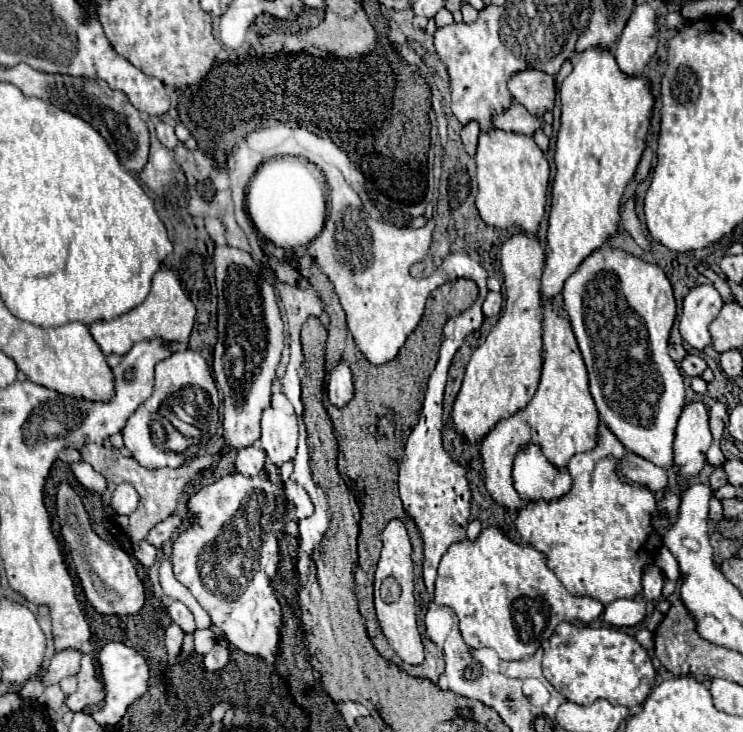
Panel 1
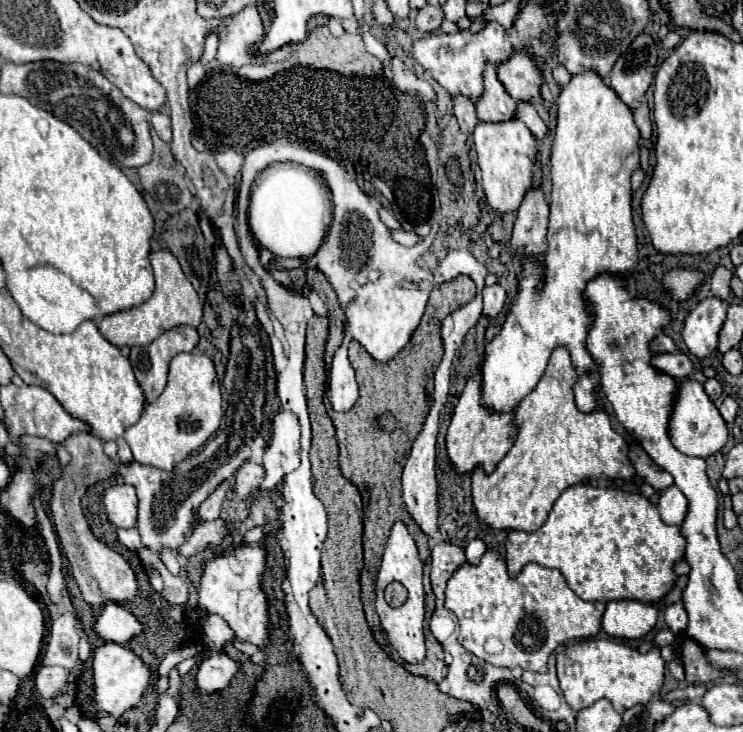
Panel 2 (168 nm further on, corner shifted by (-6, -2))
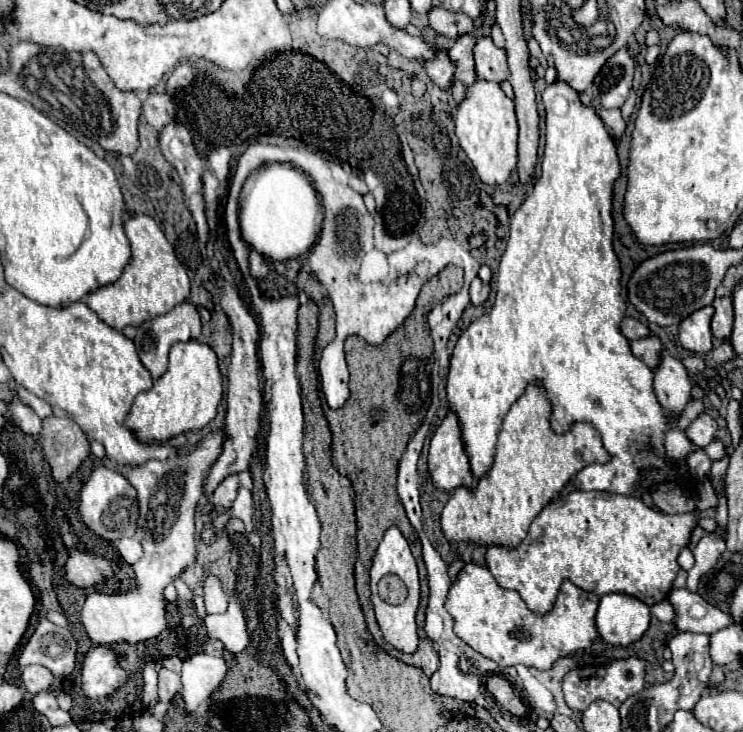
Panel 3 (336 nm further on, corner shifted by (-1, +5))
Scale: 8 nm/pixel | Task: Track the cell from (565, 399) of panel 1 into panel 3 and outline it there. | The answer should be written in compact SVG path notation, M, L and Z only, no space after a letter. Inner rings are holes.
M528 384L524 394L518 398L518 402L512 404L502 422L492 468L480 478L476 488L462 486L450 496L442 512L442 530L448 540L472 540L478 544L502 544L508 548L516 548L526 538L530 522L554 496L558 496L564 490L564 486L582 468L590 464L606 464L606 460L610 460L610 452L606 452L602 438L598 436L598 430L590 422L574 422L568 432L558 434L550 426L550 416L552 404L546 396L546 388L542 384Z

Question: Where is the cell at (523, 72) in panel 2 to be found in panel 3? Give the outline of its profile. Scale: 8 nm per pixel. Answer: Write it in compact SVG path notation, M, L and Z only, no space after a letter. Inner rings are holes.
M482 36L476 40L474 46L474 60L476 60L476 74L482 80L490 82L504 82L510 80L510 70L506 64L506 50L498 48L490 36Z

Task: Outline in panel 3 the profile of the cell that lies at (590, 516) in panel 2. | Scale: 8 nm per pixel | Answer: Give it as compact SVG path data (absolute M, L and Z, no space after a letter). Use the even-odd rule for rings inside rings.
M572 490L552 500L534 518L534 522L530 524L528 536L516 548L490 546L486 552L486 566L490 568L490 572L494 574L496 582L502 588L516 590L522 596L522 600L528 604L528 608L538 614L544 614L552 608L564 578L568 578L578 588L586 592L594 592L598 596L604 596L610 592L622 592L642 600L648 606L654 606L656 602L668 598L672 582L680 570L676 558L688 546L692 530L696 528L698 520L714 518L714 516L716 516L716 506L708 510L692 510L688 514L668 516L660 510L648 508L636 496L622 496L622 494L596 492L596 490L590 490L590 492Z

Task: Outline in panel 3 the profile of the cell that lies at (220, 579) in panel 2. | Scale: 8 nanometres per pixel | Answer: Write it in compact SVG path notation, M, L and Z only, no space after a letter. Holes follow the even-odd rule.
M208 574L204 578L204 604L208 614L220 614L228 608L228 594L222 588L222 582L218 576Z

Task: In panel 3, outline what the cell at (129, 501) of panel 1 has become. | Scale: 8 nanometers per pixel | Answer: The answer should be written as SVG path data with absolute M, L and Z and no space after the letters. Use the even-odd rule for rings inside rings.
M100 466L94 468L88 482L80 492L80 514L90 530L100 534L106 540L120 540L124 536L134 536L136 520L138 520L138 500L134 486L118 472Z

